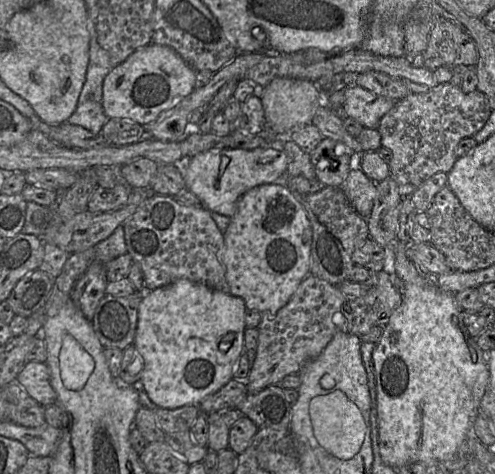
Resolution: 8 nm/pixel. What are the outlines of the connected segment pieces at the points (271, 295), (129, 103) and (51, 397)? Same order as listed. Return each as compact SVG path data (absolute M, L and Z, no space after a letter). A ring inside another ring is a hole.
M262 184L245 192L238 200L223 238L222 262L230 293L241 297L247 309L277 313L292 297L303 278L311 274L311 224L302 204L286 185Z
M150 43L132 53L123 63L113 68L103 82L102 105L109 119L120 118L149 125L165 110L188 96L194 89L196 73L171 47Z
M27 361L16 381L44 407L57 403L57 394L51 385L50 370L46 362Z

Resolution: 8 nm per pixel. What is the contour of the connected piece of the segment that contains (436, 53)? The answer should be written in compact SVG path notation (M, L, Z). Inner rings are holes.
M437 18L430 32L423 67L434 71L439 67L476 66L479 60L475 41L453 22Z

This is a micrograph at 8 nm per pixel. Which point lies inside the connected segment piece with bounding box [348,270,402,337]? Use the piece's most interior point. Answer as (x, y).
(375, 308)

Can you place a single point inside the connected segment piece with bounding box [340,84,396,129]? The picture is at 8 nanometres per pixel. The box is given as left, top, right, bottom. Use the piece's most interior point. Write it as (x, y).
(367, 108)

